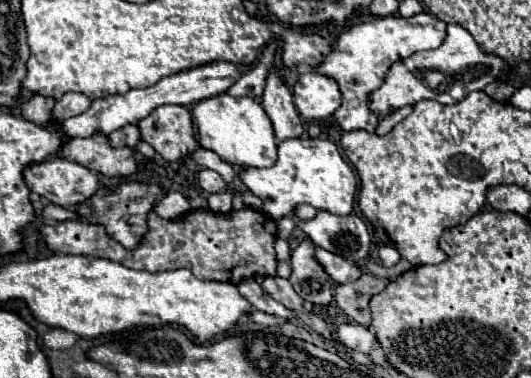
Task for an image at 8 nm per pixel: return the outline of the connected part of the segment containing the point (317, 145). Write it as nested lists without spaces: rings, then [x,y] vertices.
[[[297,137],[281,141],[277,145],[277,151],[279,157],[273,167],[245,167],[239,175],[241,183],[263,201],[265,215],[277,221],[301,203],[309,203],[315,209],[323,209],[337,215],[349,215],[353,211],[357,179],[353,169],[343,161],[335,143],[321,137]]]

